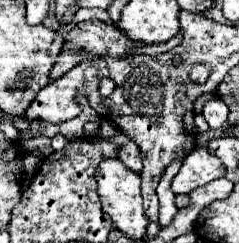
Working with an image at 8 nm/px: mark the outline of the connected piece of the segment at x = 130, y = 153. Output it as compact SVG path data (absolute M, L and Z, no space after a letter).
M128 142L128 144L120 146L118 148L118 158L136 174L142 170L142 154L140 154L140 150L134 142Z

